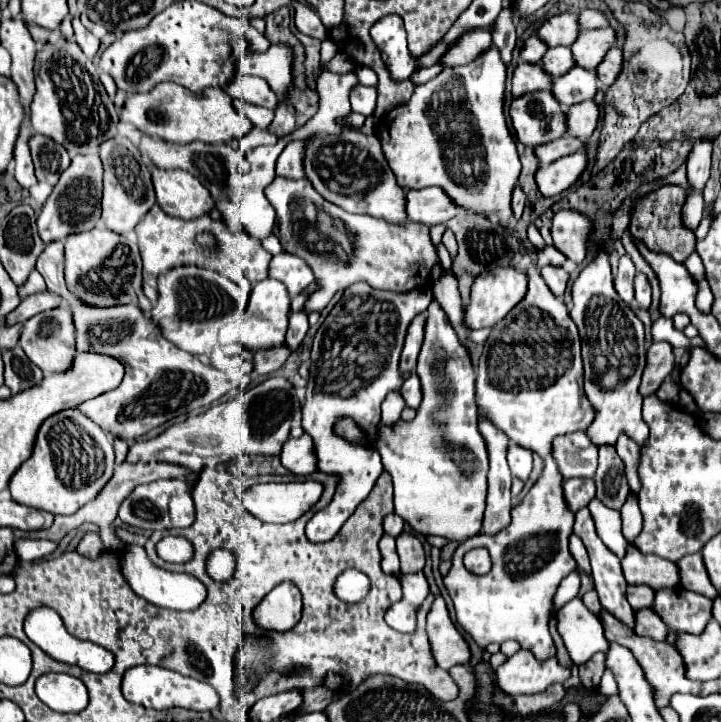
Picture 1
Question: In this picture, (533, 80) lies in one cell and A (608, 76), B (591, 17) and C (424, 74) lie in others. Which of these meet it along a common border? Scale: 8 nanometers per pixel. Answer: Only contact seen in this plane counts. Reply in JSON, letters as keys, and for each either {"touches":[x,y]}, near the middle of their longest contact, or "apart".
{"A":"apart","B":"apart","C":"apart"}

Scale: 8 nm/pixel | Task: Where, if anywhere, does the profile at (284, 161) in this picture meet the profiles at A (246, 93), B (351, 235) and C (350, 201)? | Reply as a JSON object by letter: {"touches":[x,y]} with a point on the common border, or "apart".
{"A":"apart","B":{"touches":[290,179]},"C":{"touches":[303,159]}}

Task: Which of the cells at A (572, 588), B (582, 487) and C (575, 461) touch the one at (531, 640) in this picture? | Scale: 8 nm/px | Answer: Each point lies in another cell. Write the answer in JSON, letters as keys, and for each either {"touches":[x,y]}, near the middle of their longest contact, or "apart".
{"A":{"touches":[556,590]},"B":{"touches":[564,498]},"C":{"touches":[558,470]}}

